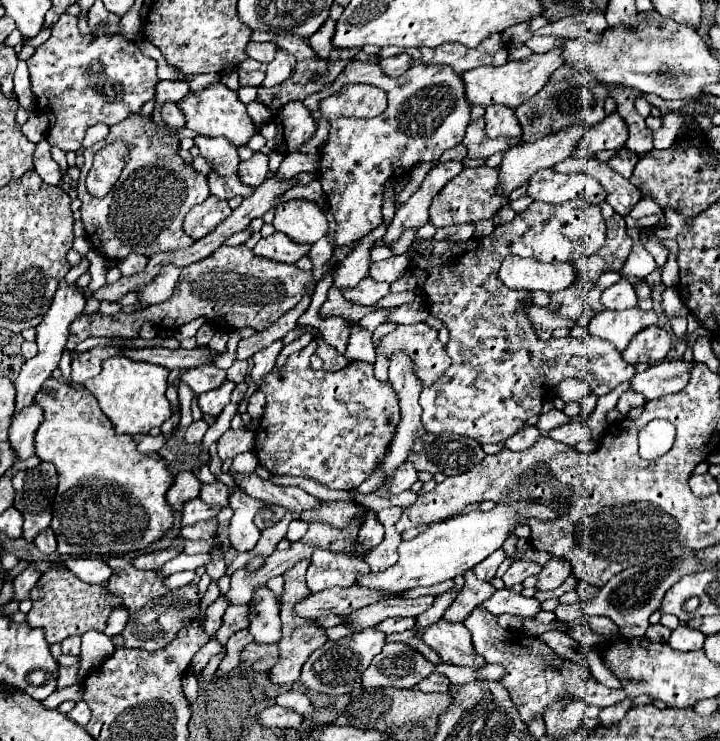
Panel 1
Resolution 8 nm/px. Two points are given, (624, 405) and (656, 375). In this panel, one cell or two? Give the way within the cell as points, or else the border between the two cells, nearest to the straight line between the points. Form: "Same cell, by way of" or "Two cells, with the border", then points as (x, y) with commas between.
Two cells, with the border (631, 387), (634, 391), (640, 392), (645, 397), (646, 401)

